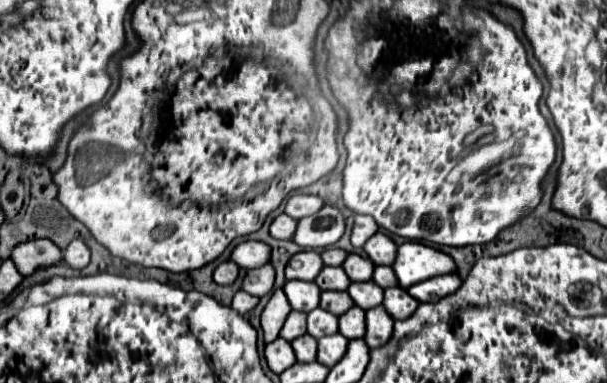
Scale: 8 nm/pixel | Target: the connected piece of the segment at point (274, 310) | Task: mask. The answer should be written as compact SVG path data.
M275 289L269 303L265 305L265 309L261 313L261 327L265 333L265 343L271 343L279 337L279 331L289 313L291 313L291 305L289 305L283 289Z

